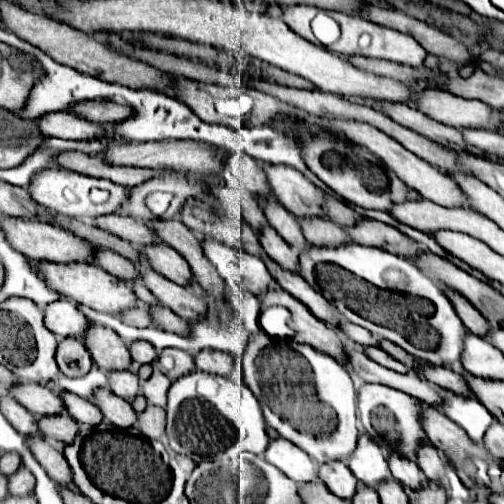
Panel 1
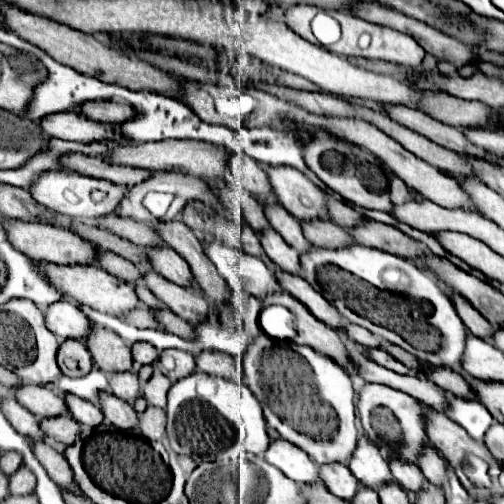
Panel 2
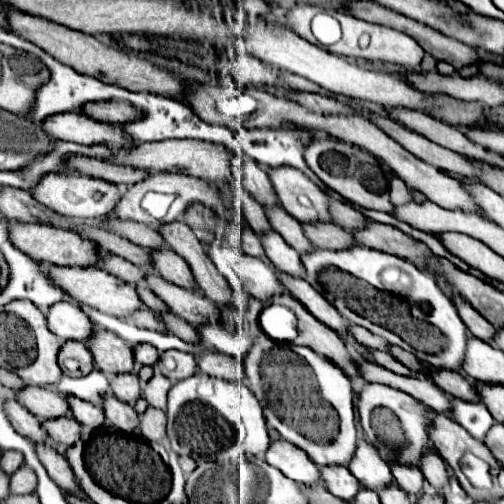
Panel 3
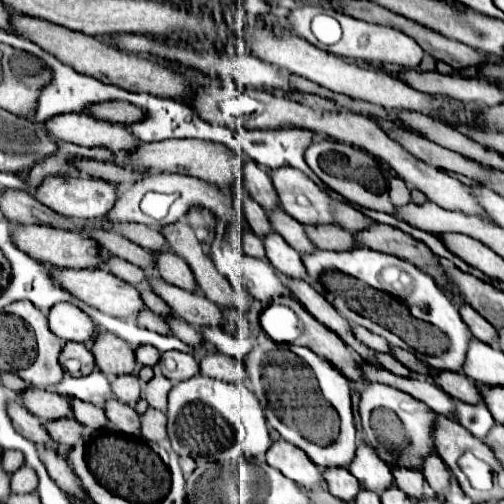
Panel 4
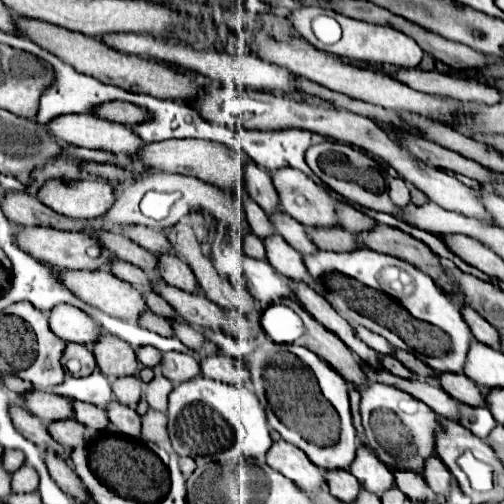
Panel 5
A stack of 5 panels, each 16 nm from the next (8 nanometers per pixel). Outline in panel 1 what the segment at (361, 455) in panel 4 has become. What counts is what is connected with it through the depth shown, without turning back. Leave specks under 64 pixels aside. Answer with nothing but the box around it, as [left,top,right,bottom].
[346,434,392,488]

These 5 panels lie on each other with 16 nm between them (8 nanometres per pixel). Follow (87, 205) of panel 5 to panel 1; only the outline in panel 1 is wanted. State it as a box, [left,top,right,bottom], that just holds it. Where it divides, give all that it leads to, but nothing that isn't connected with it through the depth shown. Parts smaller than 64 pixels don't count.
[28,168,124,218]

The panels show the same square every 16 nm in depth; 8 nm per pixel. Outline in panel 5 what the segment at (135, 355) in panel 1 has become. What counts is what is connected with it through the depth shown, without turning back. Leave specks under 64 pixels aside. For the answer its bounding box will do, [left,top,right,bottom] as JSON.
[138,346,162,368]

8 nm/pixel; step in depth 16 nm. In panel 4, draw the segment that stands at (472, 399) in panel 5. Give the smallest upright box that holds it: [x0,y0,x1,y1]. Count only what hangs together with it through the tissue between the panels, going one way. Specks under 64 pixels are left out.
[434,372,482,404]

